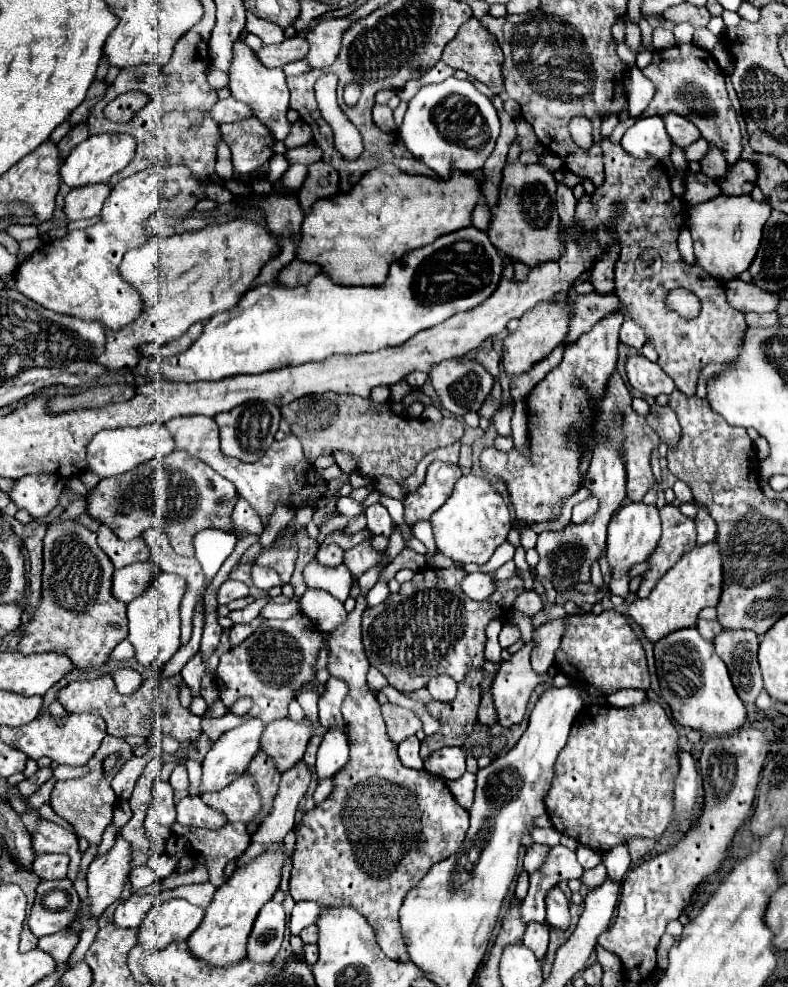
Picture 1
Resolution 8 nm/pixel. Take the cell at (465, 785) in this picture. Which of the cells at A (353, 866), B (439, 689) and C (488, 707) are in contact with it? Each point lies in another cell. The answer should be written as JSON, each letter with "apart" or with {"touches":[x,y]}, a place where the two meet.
{"A":{"touches":[455,798]},"B":"apart","C":"apart"}

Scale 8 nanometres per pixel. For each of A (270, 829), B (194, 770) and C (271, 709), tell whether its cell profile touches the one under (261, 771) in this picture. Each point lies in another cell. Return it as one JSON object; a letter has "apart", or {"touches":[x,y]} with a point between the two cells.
{"A":{"touches":[272,805]},"B":"apart","C":"apart"}

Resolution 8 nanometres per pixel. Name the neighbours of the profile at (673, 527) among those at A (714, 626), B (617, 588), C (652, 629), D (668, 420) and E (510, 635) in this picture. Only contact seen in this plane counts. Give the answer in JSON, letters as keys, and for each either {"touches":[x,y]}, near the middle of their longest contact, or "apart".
{"A":"apart","B":{"touches":[659,534]},"C":{"touches":[667,570]},"D":"apart","E":"apart"}

